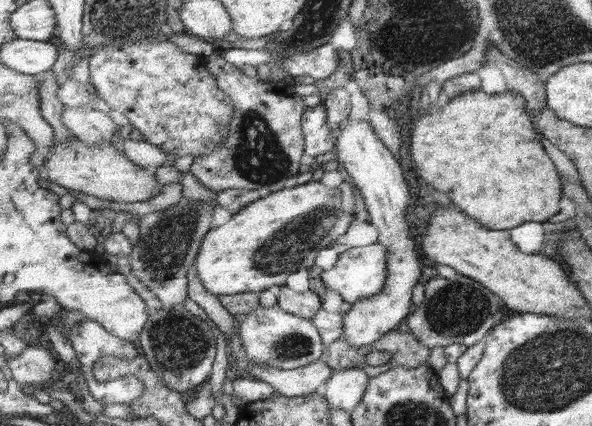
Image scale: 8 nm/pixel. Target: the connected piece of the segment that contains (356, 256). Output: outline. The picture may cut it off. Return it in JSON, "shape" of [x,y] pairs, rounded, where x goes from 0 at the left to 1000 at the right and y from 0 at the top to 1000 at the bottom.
{"shape":[[[640,568],[617,580],[588,585],[576,594],[566,627],[544,641],[546,662],[552,674],[569,683],[579,707],[596,716],[603,707],[637,695],[654,664],[657,650],[657,587]]]}

